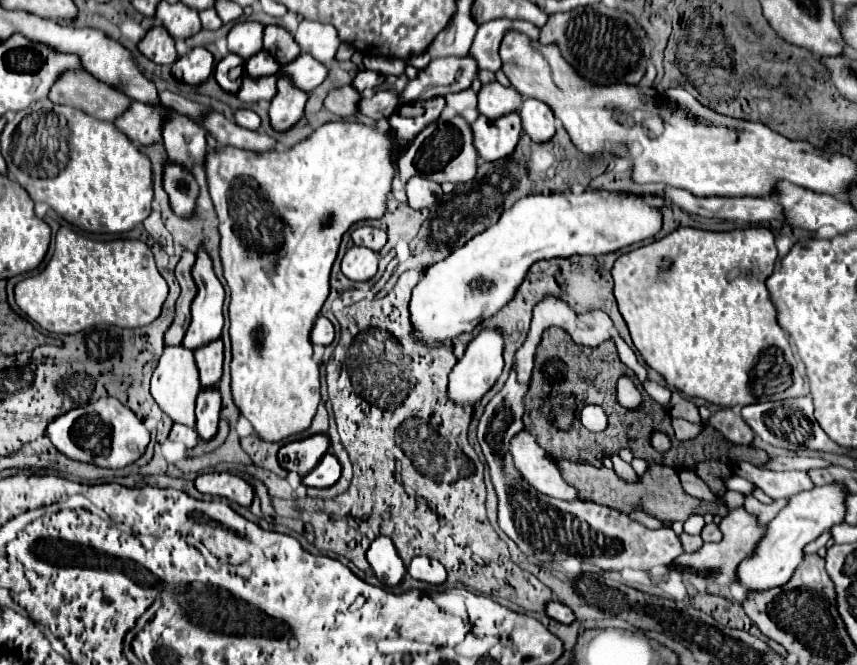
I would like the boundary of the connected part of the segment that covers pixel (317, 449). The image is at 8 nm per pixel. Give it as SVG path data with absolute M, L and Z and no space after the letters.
M324 433L310 435L300 441L282 445L278 451L278 461L286 471L296 471L300 477L310 473L330 447L330 437Z

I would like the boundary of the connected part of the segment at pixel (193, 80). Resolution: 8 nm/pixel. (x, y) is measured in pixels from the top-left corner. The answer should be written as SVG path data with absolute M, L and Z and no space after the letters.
M194 47L190 53L178 57L172 63L172 75L188 85L200 85L210 77L212 67L214 67L212 53L204 47Z

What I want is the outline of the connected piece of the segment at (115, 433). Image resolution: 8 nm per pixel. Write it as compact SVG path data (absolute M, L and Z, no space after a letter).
M114 397L100 399L92 405L84 405L64 413L62 417L56 417L48 425L46 433L52 445L68 459L108 469L122 469L134 463L138 457L142 457L150 441L150 433L144 423Z

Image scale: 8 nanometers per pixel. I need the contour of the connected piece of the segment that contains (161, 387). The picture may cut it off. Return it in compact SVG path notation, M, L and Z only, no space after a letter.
M192 355L166 357L166 363L158 363L152 375L150 393L174 423L194 427L194 407L200 393L200 381Z

